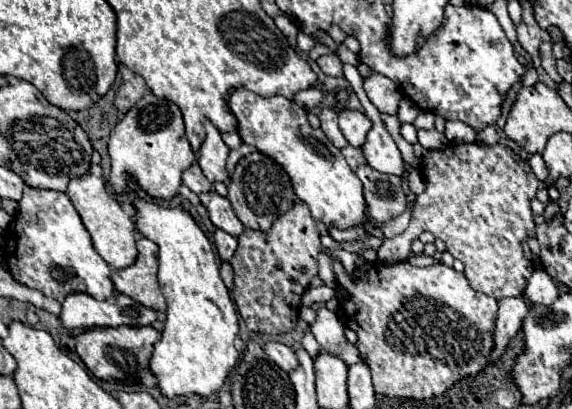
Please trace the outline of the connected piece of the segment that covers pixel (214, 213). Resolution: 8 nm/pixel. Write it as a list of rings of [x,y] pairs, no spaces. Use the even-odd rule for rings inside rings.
[[[207,192],[207,194],[201,194],[199,200],[201,200],[201,204],[207,208],[211,222],[213,222],[215,226],[219,226],[221,230],[229,232],[229,234],[235,236],[235,238],[245,230],[245,226],[243,226],[241,220],[235,216],[235,212],[233,212],[233,208],[231,208],[231,204],[229,204],[227,198],[219,196],[217,192]]]

